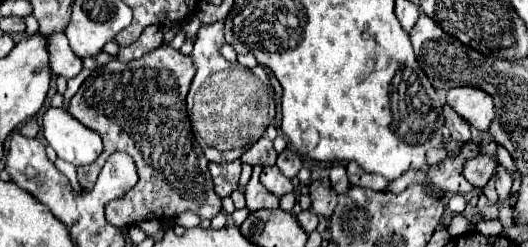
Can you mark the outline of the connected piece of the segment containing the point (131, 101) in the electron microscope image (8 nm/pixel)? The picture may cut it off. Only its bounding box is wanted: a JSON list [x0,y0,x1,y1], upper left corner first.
[68,46,220,226]

